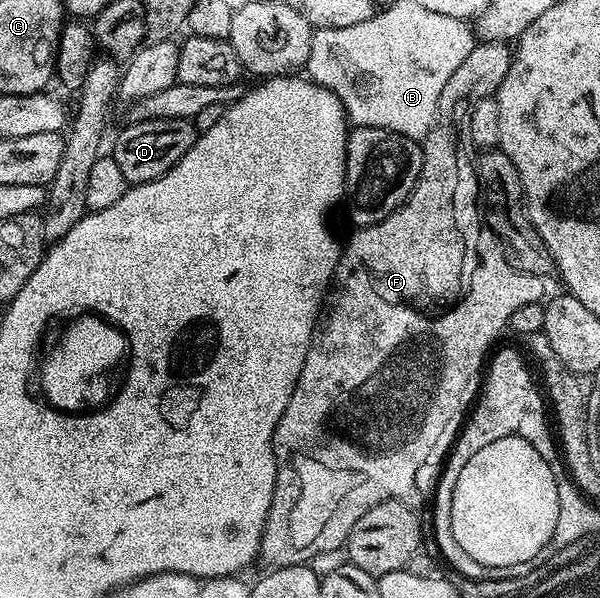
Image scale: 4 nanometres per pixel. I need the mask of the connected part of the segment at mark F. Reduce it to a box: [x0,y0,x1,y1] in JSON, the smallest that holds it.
[259,42,544,568]

